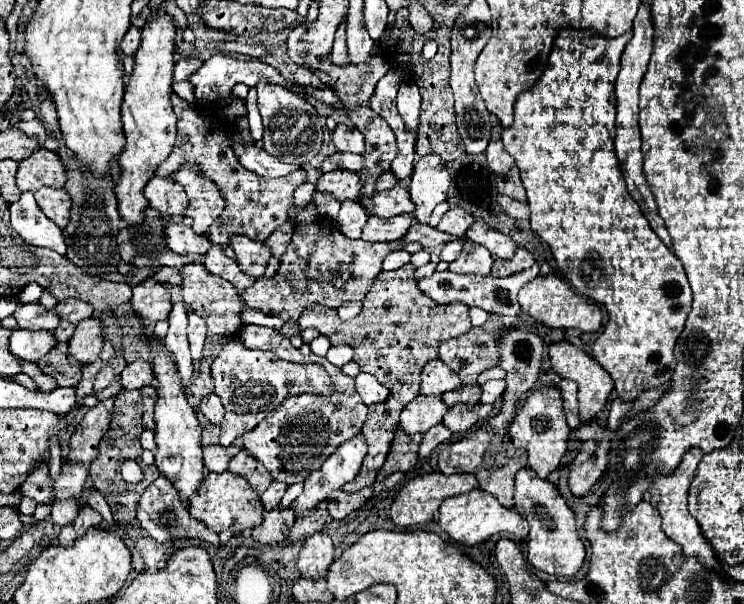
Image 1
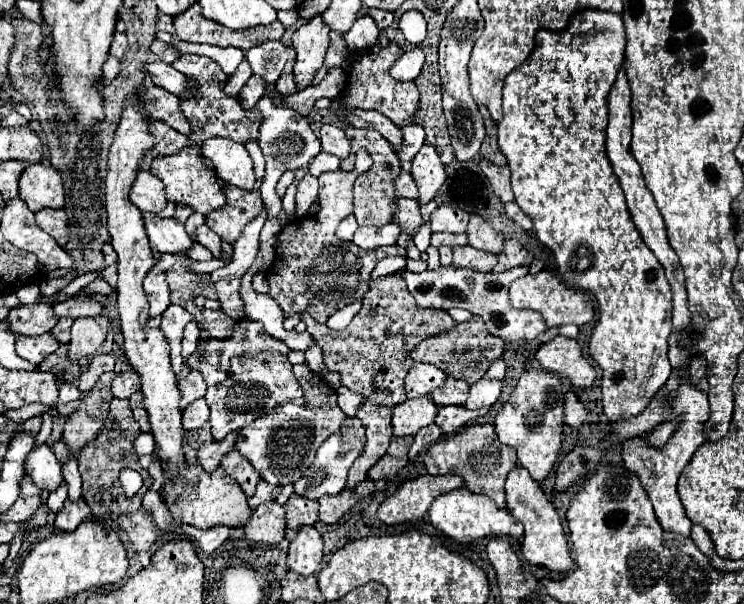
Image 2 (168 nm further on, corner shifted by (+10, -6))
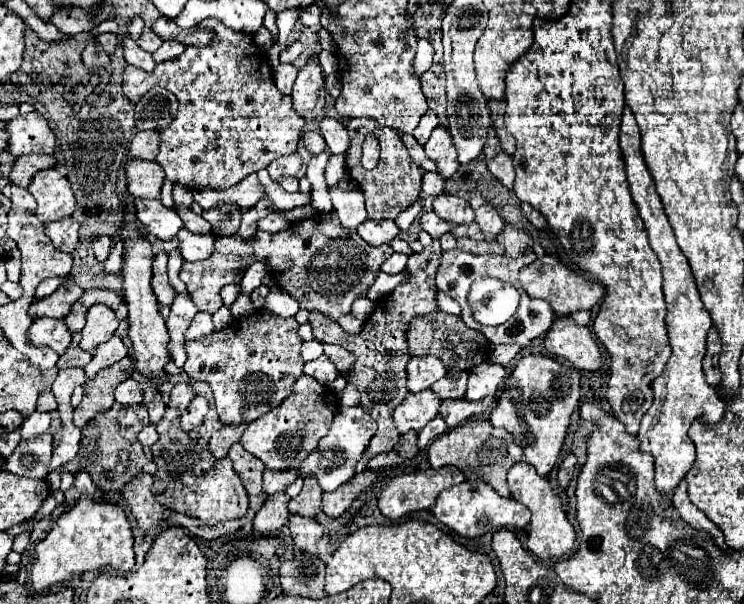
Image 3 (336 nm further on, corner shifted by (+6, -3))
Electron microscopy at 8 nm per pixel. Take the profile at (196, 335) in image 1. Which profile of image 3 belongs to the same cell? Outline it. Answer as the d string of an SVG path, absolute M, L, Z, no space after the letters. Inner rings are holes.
M199 311L199 313L193 317L193 321L191 321L185 337L187 337L187 339L199 339L199 337L205 337L205 335L209 335L209 333L213 333L211 313Z

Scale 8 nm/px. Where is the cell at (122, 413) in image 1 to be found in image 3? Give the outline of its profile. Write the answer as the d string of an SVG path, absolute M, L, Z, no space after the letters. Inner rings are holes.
M113 403L113 407L105 413L99 413L89 425L83 427L81 433L81 447L73 461L69 461L65 467L75 473L79 469L85 469L93 483L101 491L119 491L125 483L129 483L133 477L143 473L143 465L147 463L147 457L143 453L143 445L139 443L137 435L141 429L149 425L149 415L145 405L121 405Z

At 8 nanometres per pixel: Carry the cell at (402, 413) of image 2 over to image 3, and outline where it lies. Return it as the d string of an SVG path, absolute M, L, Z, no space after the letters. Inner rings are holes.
M433 391L407 393L401 405L395 407L393 419L397 431L403 435L407 431L421 431L433 417L439 415L441 399Z

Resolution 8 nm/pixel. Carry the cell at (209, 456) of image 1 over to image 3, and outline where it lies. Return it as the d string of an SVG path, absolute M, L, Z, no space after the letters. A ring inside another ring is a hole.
M241 423L241 425L237 425L237 427L225 425L223 429L215 431L215 433L211 435L211 439L209 439L209 449L211 449L213 457L215 457L215 459L227 457L229 447L241 439L241 435L243 435L245 429L247 429L247 423Z

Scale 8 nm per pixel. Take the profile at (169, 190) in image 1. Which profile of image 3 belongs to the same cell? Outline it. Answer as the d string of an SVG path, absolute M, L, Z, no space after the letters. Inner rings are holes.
M129 159L125 163L125 175L127 175L127 191L133 197L141 199L157 199L165 173L161 165L155 161L141 161L141 159Z

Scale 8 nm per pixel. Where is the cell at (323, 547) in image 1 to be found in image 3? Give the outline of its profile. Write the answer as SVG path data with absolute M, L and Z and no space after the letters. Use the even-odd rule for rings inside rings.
M291 515L289 517L289 531L291 531L295 545L301 551L307 551L307 553L313 553L313 555L317 553L317 541L323 535L323 527L317 523L317 519Z

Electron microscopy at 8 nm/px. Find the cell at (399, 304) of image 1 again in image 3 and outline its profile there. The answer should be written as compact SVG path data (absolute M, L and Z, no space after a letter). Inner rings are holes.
M429 251L413 253L409 257L409 263L407 263L409 277L405 281L401 281L393 289L393 293L389 293L385 299L375 303L375 311L363 323L363 329L361 329L359 335L351 335L351 333L343 331L337 321L325 317L321 311L311 311L309 313L309 325L313 327L313 335L315 335L317 341L341 345L355 355L355 369L349 375L349 379L357 385L357 389L361 393L361 407L365 411L369 411L369 415L379 425L375 437L371 439L371 445L365 449L363 457L359 459L359 463L355 467L357 473L363 473L367 469L367 461L371 457L375 457L379 453L385 453L385 451L391 451L399 441L399 433L397 433L395 423L393 423L393 411L407 395L405 365L407 365L411 355L409 355L409 349L407 349L405 329L407 329L407 325L413 317L417 317L417 315L421 317L421 315L433 313L437 309L437 303L435 303L437 287L433 285L437 265L433 263L433 257L435 255L429 253Z

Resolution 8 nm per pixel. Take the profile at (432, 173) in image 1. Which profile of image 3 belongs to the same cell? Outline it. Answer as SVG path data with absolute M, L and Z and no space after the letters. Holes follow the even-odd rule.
M439 125L433 129L429 141L425 143L425 153L429 159L433 159L439 165L439 175L443 179L449 179L459 167L457 149L451 141L451 133L447 127Z

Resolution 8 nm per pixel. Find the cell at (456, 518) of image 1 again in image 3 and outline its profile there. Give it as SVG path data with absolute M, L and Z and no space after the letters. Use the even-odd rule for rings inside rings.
M463 481L461 485L445 489L433 507L435 517L453 529L455 533L463 537L479 537L489 531L499 531L499 529L523 529L529 523L529 509L521 505L515 499L505 499L499 497L487 483L477 483L477 481Z

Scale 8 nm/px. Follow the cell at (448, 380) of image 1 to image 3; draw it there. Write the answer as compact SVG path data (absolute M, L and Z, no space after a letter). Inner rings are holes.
M411 357L407 363L407 389L419 393L445 377L447 369L437 357Z

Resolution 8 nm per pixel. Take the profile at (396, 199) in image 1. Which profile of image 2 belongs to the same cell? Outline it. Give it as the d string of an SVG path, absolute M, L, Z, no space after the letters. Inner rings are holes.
M399 198L397 200L397 214L393 214L391 222L397 222L405 232L415 232L423 224L417 202L409 200L409 198Z

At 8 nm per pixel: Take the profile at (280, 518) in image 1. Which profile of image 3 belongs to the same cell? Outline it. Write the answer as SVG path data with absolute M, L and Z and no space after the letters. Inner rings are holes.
M273 493L271 497L267 497L267 501L253 519L253 527L261 533L275 533L277 529L281 529L289 519L287 503L289 503L287 493Z

